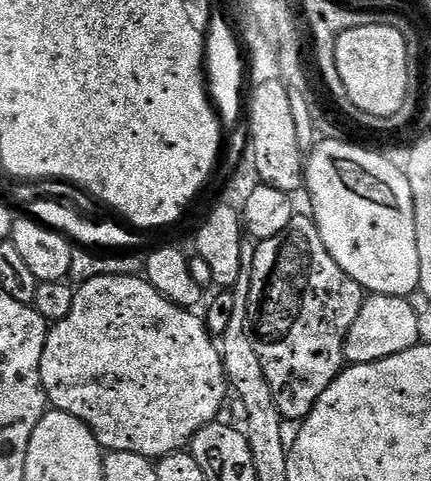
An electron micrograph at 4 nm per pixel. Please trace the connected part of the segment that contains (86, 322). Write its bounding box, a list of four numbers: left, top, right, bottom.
[40,274,228,462]

